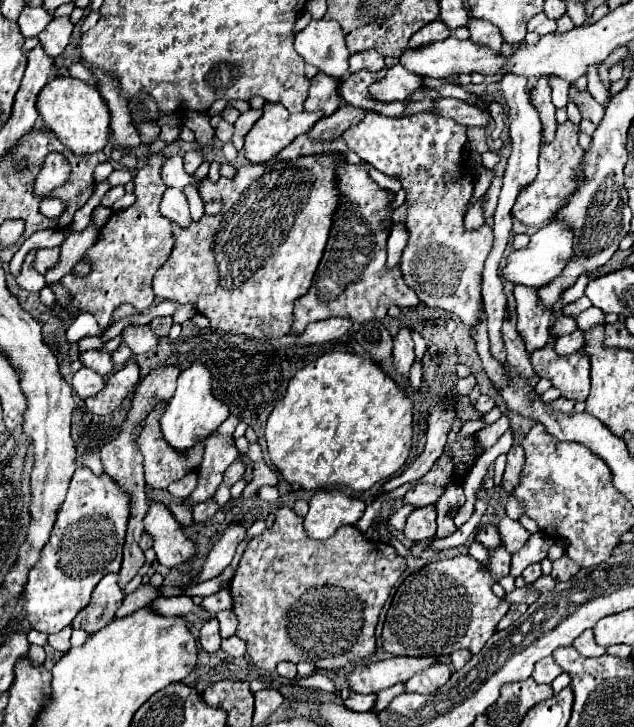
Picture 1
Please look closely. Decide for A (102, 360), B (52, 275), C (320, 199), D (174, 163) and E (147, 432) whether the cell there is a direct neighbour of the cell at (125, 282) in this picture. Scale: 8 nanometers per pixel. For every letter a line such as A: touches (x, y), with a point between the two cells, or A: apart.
A: apart
B: touches (93, 244)
C: touches (165, 260)
D: touches (160, 174)
E: apart

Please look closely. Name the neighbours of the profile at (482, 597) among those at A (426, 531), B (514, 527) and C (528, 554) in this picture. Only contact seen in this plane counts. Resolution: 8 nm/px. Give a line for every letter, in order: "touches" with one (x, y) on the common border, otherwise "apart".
A: apart
B: touches (506, 549)
C: touches (510, 564)

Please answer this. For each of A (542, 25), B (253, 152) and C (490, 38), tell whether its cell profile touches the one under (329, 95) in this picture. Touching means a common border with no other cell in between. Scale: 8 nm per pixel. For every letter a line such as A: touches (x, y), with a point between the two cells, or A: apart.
A: apart
B: touches (314, 110)
C: apart

